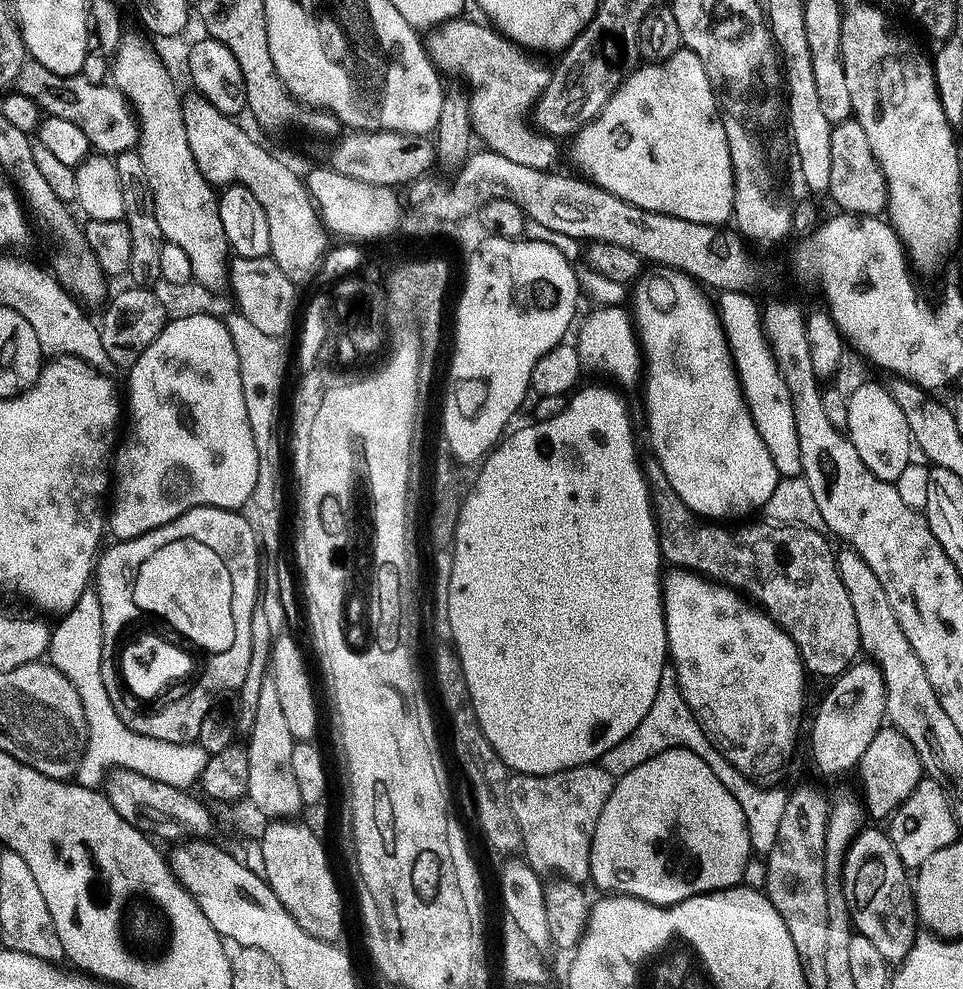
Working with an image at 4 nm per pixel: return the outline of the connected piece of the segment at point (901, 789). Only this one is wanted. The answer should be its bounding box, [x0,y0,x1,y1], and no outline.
[859,726,926,822]

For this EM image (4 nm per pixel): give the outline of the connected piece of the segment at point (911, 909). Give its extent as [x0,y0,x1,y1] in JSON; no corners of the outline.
[843,826,918,966]

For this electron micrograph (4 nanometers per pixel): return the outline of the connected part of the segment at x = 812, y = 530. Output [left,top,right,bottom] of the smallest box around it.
[646,462,861,678]

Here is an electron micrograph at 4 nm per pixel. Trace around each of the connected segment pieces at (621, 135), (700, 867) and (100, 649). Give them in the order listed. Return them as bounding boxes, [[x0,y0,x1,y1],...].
[[571,50,736,225],[591,748,754,908],[48,591,158,773]]

